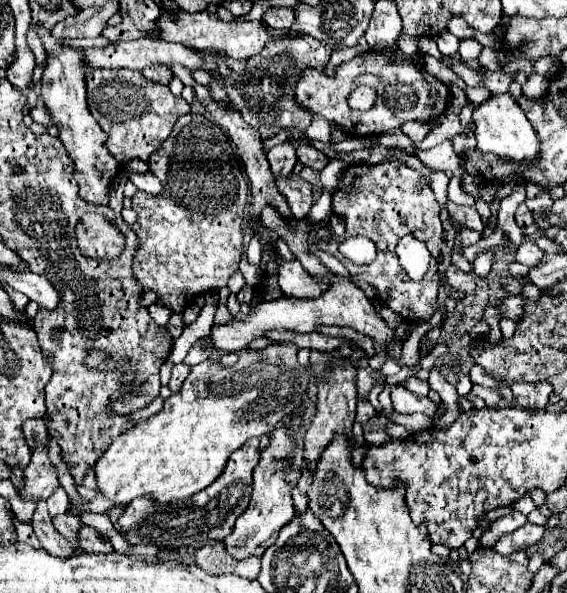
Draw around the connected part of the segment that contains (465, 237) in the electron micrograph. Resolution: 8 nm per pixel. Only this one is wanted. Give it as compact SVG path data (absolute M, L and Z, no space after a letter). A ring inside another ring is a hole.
M462 228L456 233L454 242L455 244L461 244L464 247L474 245L481 239L482 233L470 230L467 228Z

